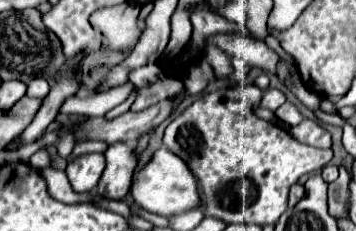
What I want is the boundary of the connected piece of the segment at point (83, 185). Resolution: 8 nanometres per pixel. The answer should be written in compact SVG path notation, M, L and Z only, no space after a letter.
M93 152L71 160L65 172L75 192L89 192L97 186L103 168L105 168L105 156Z

